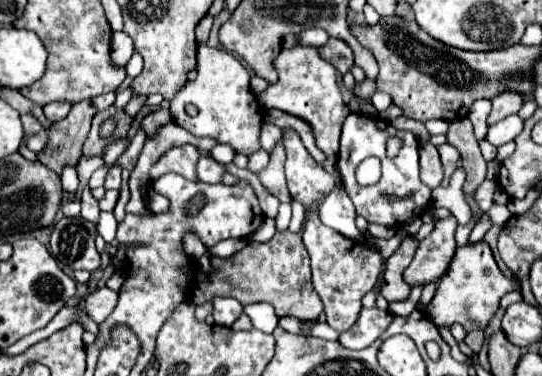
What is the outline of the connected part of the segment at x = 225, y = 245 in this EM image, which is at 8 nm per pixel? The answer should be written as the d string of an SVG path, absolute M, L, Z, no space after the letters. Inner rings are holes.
M227 239L220 241L214 247L207 247L208 251L220 258L228 258L246 246L245 239Z

